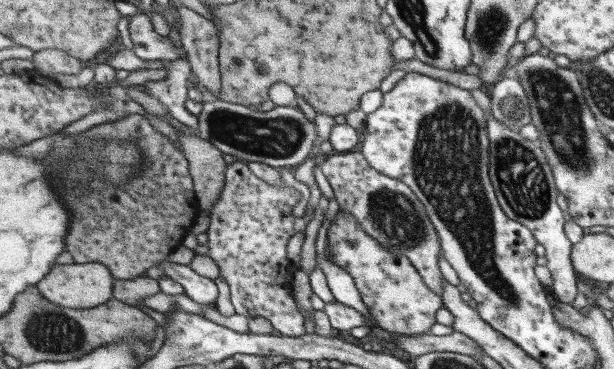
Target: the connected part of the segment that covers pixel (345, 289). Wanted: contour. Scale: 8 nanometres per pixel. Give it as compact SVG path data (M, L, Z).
M336 197L330 198L327 206L327 210L324 213L324 217L321 221L321 225L317 230L317 237L315 241L316 259L317 263L322 267L324 273L326 273L326 279L328 279L328 285L334 293L334 297L338 299L338 302L346 304L350 307L354 307L357 311L363 314L372 324L376 324L376 319L372 316L368 305L364 303L362 295L354 277L350 275L350 272L340 267L336 262L328 260L325 253L327 230L333 221L336 220L336 215L340 210Z

